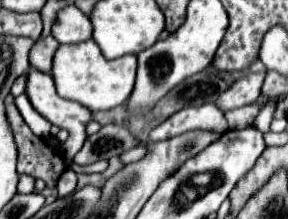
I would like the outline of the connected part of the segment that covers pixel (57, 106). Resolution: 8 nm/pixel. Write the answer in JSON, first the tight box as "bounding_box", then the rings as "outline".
{"bounding_box":[27,69,91,159],"outline":[[[31,69],[27,75],[27,95],[31,105],[59,129],[67,129],[67,143],[61,145],[63,155],[73,159],[87,139],[87,125],[91,121],[91,111],[77,101],[67,101],[55,93],[55,83],[49,73]]]}

